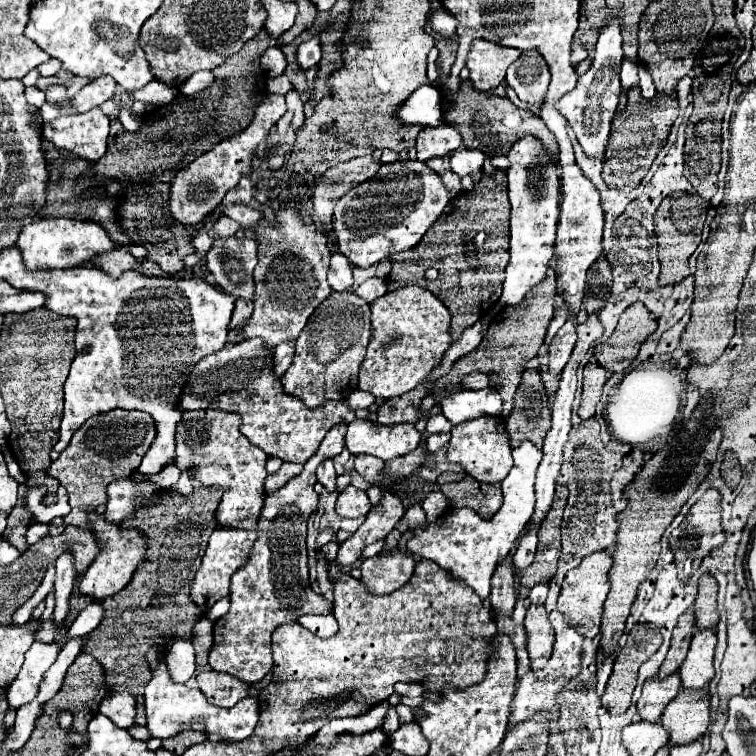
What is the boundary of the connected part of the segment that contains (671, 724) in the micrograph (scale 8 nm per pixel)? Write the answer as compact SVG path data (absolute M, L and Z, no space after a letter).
M682 689L664 709L662 725L670 731L672 745L686 745L702 737L710 725L710 691Z

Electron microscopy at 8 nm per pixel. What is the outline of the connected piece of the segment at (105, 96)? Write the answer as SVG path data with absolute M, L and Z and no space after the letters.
M98 77L90 81L86 87L82 87L72 99L70 107L74 107L74 113L86 113L94 107L100 107L104 101L112 99L116 93L116 83L110 77Z

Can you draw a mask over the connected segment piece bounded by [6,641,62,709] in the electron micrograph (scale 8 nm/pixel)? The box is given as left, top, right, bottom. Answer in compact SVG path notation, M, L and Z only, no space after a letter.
M38 641L32 643L32 647L26 651L26 661L22 665L22 671L6 691L10 707L18 709L38 695L40 681L56 661L60 649L62 647L58 647L56 643L38 643Z

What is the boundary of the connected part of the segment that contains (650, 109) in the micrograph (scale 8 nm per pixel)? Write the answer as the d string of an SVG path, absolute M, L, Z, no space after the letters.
M634 87L626 99L628 99L626 109L618 113L612 121L612 133L606 147L606 159L604 159L604 171L602 171L606 185L610 189L618 189L624 193L634 191L640 185L650 165L654 163L656 155L664 147L674 119L678 117L678 99L674 95L658 93L656 99L646 101L640 95L640 89Z

